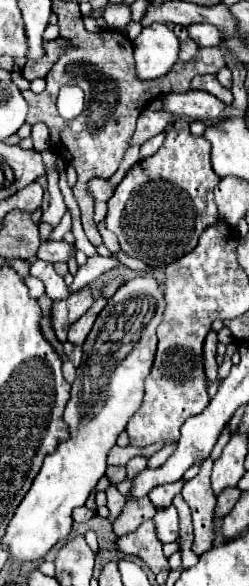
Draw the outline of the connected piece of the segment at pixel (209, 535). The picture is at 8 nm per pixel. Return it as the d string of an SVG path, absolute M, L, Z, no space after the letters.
M204 460L198 476L188 480L182 488L182 496L192 510L192 524L194 524L194 546L192 546L192 550L198 556L204 554L206 550L210 550L212 540L214 540L212 510L214 510L216 498L208 488L212 464L214 464L214 460Z

